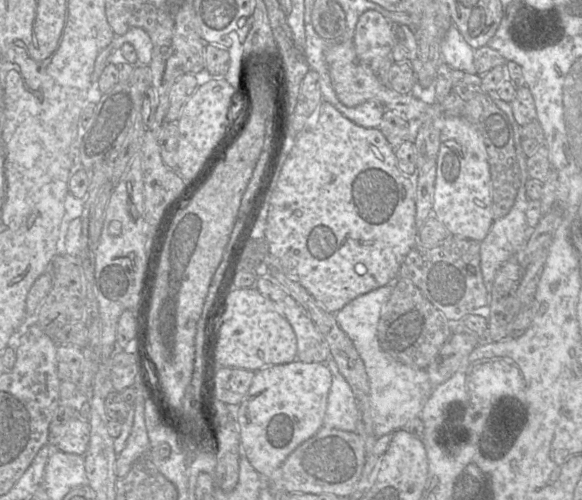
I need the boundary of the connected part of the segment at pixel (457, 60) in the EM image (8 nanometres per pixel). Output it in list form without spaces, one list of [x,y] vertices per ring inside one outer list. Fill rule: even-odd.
[[[454,24],[440,42],[442,61],[451,68],[465,73],[477,74],[474,66],[474,51]]]

